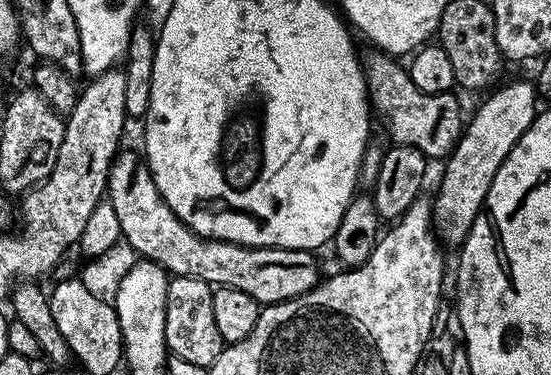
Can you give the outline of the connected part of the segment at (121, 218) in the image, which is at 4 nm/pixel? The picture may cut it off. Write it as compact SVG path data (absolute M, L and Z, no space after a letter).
M119 152L110 164L110 176L106 179L106 197L112 203L112 211L116 211L116 220L120 222L121 240L127 241L138 252L139 258L155 261L167 274L175 277L195 277L207 281L212 287L236 287L236 291L244 291L252 295L258 304L265 307L287 301L293 297L312 291L320 280L318 261L309 249L253 249L250 245L237 245L231 241L213 241L211 237L202 237L193 233L184 222L168 207L168 203L160 195L149 168L143 158L134 153Z

